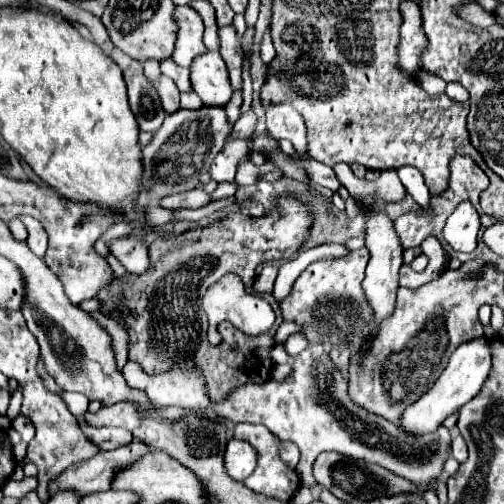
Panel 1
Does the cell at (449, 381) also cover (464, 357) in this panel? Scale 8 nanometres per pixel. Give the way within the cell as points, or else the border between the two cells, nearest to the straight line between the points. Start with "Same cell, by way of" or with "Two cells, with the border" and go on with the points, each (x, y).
Same cell, by way of (460, 374)

